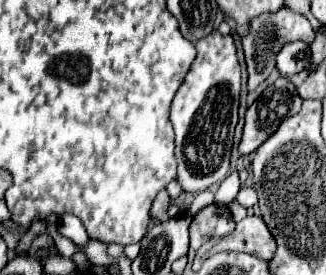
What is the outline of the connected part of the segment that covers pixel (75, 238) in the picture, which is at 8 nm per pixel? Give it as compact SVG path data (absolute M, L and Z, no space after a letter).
M63 214L61 216L61 222L59 222L59 232L63 234L63 236L67 236L67 238L71 238L71 242L75 244L75 246L85 246L90 240L85 240L85 232L83 232L85 228L83 228L83 224L75 218L75 216L71 216L71 214Z

